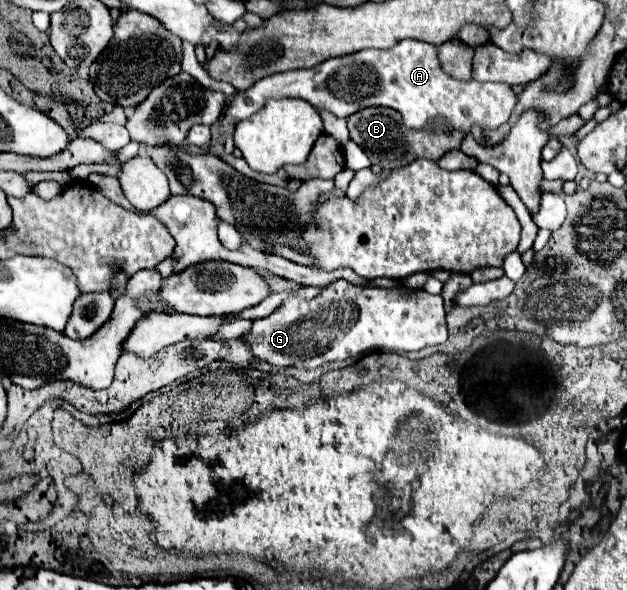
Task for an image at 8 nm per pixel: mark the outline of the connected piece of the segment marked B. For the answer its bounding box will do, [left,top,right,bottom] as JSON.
[347,108,461,170]

